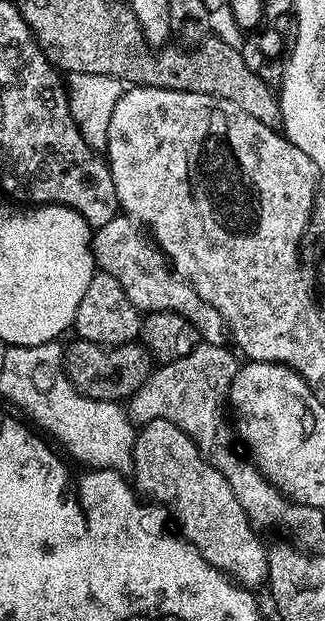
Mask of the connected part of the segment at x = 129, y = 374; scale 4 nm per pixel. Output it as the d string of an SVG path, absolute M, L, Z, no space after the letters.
M75 339L71 346L66 346L65 368L73 387L77 387L77 391L81 391L89 399L123 403L150 379L153 358L149 350L138 340L112 347Z

